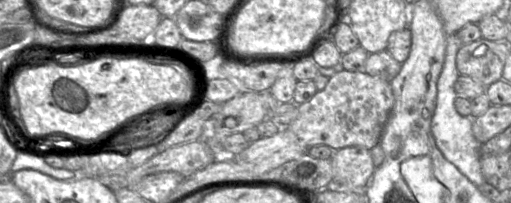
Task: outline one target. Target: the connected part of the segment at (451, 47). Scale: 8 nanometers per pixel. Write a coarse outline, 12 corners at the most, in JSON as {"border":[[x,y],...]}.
{"border":[[456,34],[447,36],[431,131],[443,156],[477,187],[481,145],[454,105]]}

